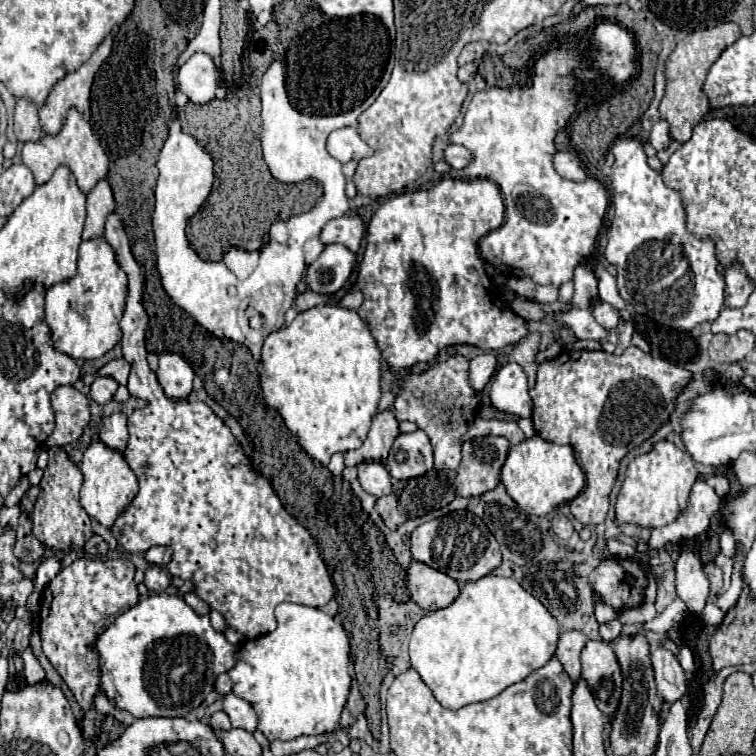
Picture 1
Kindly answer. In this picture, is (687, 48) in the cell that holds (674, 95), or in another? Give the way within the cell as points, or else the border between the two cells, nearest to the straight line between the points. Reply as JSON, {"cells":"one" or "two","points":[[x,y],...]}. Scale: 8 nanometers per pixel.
{"cells":"one","points":[[692,59]]}

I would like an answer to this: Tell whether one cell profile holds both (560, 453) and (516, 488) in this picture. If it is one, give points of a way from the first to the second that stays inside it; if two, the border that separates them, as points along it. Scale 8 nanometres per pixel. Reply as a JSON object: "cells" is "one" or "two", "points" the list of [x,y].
{"cells":"one","points":[[552,478],[535,487]]}

